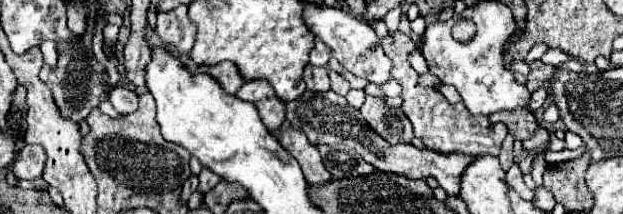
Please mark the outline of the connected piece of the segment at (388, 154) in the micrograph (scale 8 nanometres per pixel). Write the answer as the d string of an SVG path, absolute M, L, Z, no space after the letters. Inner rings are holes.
M306 91L298 99L290 101L286 105L286 121L298 131L302 131L312 145L354 145L354 151L362 155L370 165L374 165L380 171L394 171L404 173L412 179L426 179L434 177L440 187L448 195L456 195L460 191L460 171L464 171L464 163L468 163L468 155L436 155L436 151L428 149L416 149L414 145L390 145L380 135L376 135L368 123L364 123L364 117L360 111L352 111L348 107L346 99L334 93L312 93Z

